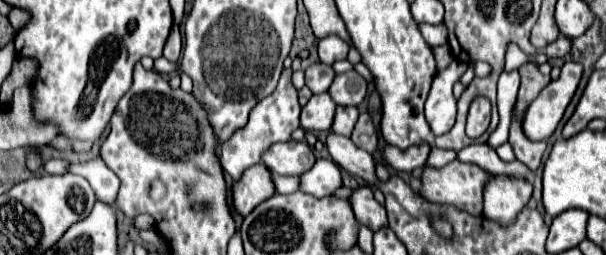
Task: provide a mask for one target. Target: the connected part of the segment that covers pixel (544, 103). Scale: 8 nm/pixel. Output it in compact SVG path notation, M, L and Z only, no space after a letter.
M568 61L562 67L562 75L556 81L550 81L540 95L530 103L524 123L522 123L522 131L528 139L532 141L540 141L540 139L548 139L556 125L560 123L576 87L578 81L582 77L582 65Z

